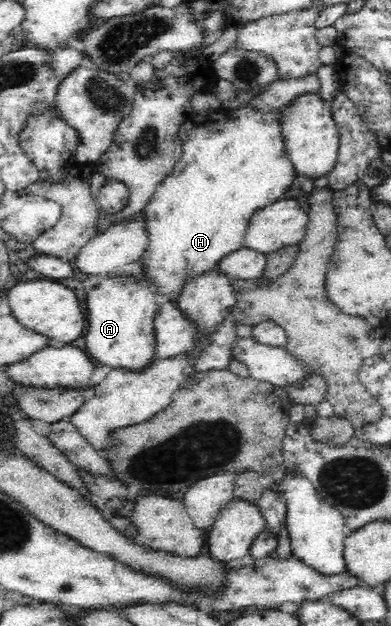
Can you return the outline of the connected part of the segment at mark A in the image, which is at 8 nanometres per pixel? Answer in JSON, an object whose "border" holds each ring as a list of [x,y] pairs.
{"border":[[[111,275],[88,291],[86,297],[88,331],[84,339],[88,353],[100,365],[142,374],[160,358],[154,330],[158,307],[158,301],[147,283],[136,281],[134,277]]]}

